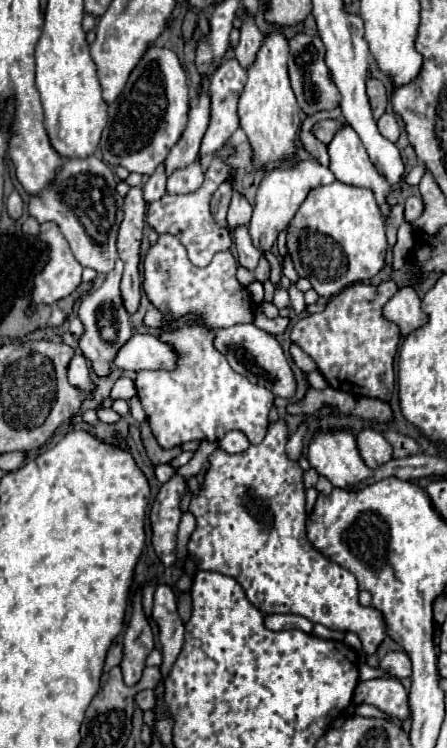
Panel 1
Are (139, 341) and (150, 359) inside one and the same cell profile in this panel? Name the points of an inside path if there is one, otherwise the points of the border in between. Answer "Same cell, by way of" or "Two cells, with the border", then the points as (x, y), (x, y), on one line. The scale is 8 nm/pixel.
Same cell, by way of (143, 351)

